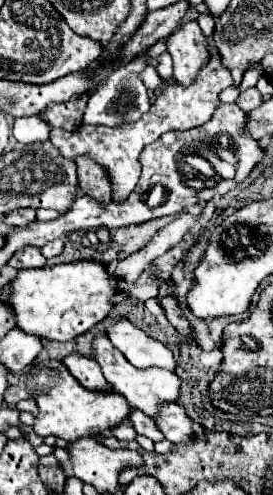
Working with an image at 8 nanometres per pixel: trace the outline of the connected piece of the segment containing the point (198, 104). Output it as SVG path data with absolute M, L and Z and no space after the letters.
M164 52L157 61L156 70L160 78L162 78L162 82L164 82L162 94L154 100L150 110L138 122L120 124L118 128L82 124L80 128L76 128L72 132L62 130L62 128L54 128L50 132L50 142L60 150L60 154L64 158L74 160L80 154L88 154L106 168L106 172L110 174L110 180L112 180L112 198L118 200L118 202L126 200L128 194L134 190L134 186L138 182L138 176L140 176L138 156L144 150L144 146L158 140L164 132L190 130L190 128L196 128L196 126L202 126L204 122L208 122L214 108L220 104L218 94L224 88L234 84L232 76L230 76L230 70L222 64L218 52L212 52L210 60L200 68L198 76L194 78L194 84L190 84L190 86L174 84L172 57L168 52Z

